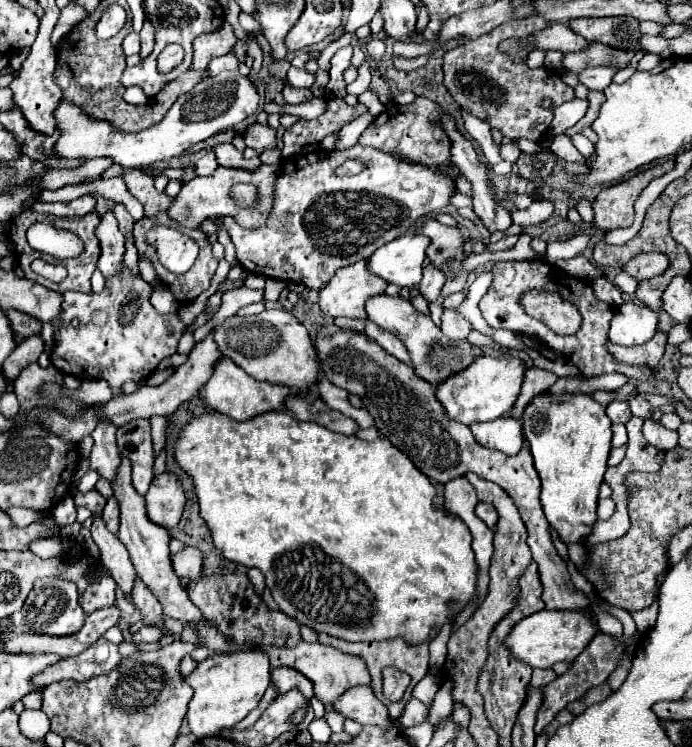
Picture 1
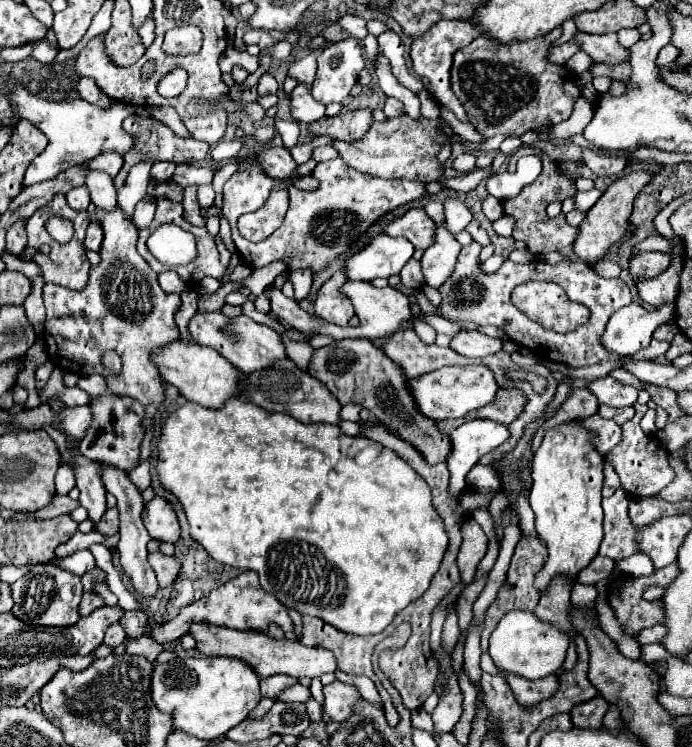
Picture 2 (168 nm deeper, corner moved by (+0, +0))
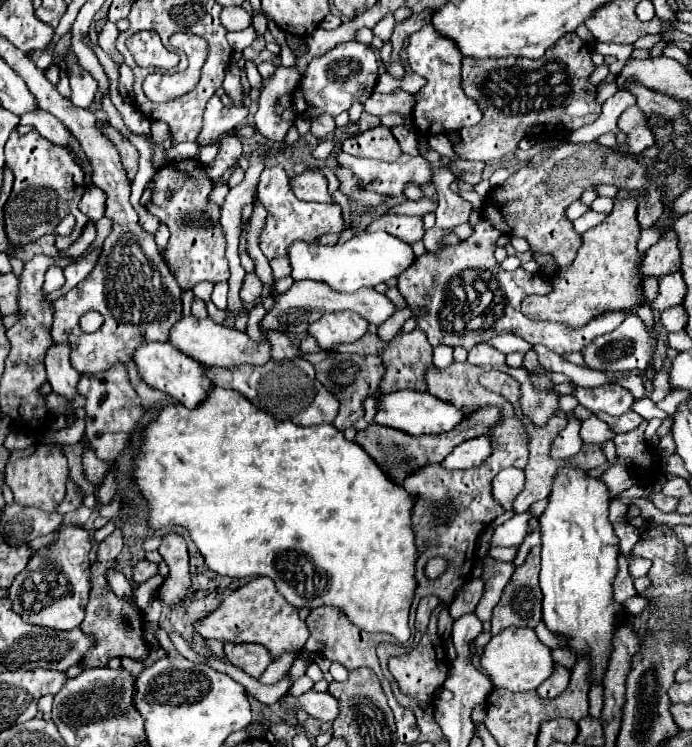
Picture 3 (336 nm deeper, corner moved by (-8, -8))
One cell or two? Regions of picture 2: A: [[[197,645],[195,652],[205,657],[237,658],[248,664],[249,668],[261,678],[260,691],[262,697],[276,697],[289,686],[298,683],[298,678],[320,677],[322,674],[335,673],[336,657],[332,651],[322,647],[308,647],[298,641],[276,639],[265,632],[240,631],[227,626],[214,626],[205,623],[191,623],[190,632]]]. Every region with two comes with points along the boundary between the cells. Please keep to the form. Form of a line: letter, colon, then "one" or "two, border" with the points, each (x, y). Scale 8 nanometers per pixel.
A: two, border (261, 679), (274, 673), (287, 673), (296, 679)

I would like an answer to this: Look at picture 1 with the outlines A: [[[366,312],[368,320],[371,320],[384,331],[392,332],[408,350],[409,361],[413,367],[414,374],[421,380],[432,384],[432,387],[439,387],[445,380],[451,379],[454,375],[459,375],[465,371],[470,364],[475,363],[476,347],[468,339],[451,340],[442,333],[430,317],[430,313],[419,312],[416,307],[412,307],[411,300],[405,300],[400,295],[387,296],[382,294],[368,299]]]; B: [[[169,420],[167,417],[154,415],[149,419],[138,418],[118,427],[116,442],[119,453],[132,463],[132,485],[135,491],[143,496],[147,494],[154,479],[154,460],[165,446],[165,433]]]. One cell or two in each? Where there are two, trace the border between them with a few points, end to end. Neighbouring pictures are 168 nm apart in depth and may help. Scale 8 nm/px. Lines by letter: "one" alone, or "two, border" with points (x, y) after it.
A: one
B: two, border (149, 419), (152, 444), (156, 455)

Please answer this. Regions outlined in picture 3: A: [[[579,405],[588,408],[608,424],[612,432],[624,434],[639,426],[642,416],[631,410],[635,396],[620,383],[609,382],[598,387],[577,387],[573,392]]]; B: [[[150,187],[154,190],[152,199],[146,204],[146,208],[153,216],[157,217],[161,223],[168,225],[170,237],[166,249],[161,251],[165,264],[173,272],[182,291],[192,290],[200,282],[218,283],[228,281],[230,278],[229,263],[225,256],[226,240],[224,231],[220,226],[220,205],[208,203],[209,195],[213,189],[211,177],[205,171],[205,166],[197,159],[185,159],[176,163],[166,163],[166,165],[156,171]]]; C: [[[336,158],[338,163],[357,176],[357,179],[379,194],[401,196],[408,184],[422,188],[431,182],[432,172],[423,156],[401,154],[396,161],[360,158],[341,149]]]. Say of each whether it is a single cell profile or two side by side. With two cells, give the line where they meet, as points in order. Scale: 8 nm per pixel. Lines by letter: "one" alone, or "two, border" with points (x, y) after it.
A: two, border (630, 410), (616, 416), (604, 412), (597, 412), (595, 414)
B: one
C: one

